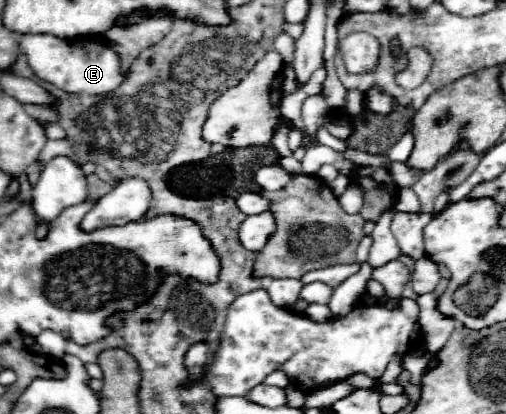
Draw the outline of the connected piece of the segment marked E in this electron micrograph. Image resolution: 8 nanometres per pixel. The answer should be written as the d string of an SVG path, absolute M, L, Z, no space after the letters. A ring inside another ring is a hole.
M18 35L18 43L20 43L22 53L28 57L28 65L38 75L38 79L42 79L42 81L46 81L62 91L98 97L98 95L108 95L110 91L116 91L122 85L124 73L120 67L118 53L114 49L110 49L106 43L100 43L100 39L98 39L98 45L90 45L92 39L90 41L88 39L68 41L68 39L58 39L56 35Z

